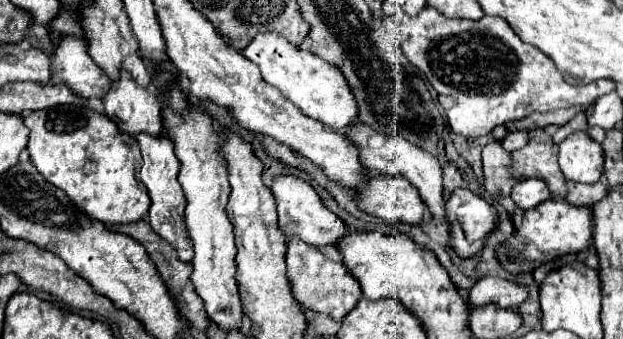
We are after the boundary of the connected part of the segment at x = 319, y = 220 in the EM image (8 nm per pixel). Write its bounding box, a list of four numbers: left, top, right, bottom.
[270,175,348,247]

